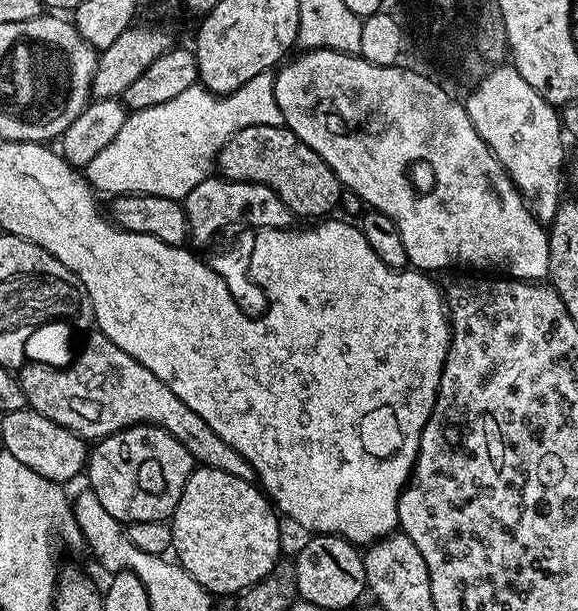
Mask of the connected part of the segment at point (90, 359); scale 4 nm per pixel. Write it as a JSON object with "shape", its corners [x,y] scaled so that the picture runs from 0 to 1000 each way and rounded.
{"shape":[[[157,542],[149,547],[149,552],[151,560],[145,561],[144,573],[138,578],[135,573],[126,589],[109,604],[93,604],[83,597],[73,597],[64,589],[55,589],[31,606],[29,615],[36,633],[43,633],[43,653],[52,669],[78,679],[78,686],[92,686],[92,692],[106,692],[106,699],[126,705],[157,725],[170,722],[175,715],[199,710],[206,704],[221,702],[223,697],[268,696],[292,705],[320,732],[330,751],[343,763],[391,771],[433,789],[443,782],[429,755],[420,746],[410,745],[410,738],[396,732],[337,673],[329,671],[313,653],[308,653],[306,646],[299,645],[299,640],[279,625],[265,607],[258,607],[254,601],[244,601],[237,588],[220,581],[180,545]]]}

